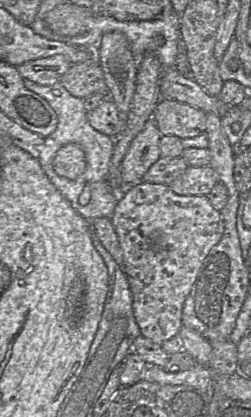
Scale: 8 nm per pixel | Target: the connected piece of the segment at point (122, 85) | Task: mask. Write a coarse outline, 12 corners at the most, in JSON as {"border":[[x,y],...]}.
{"border":[[125,35],[97,51],[108,97],[127,124],[138,73]]}

